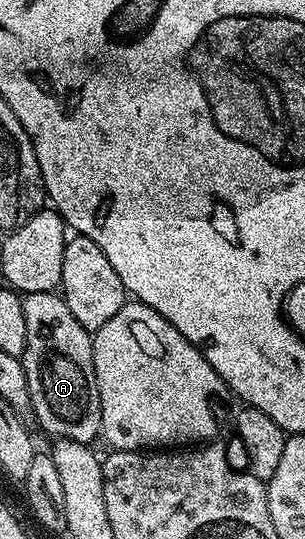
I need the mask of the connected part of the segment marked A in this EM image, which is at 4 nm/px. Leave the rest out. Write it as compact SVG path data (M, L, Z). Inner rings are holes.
M37 292L36 294L22 295L23 307L25 308L25 328L27 329L25 336L25 352L23 353L23 367L25 368L25 376L29 380L29 396L31 397L30 409L35 410L35 418L51 433L55 438L68 438L74 442L94 443L94 438L98 439L101 434L101 400L97 396L97 376L93 372L93 348L91 347L92 335L81 324L77 324L77 320L73 316L73 312L69 312L69 308L65 304L65 300L55 292Z

